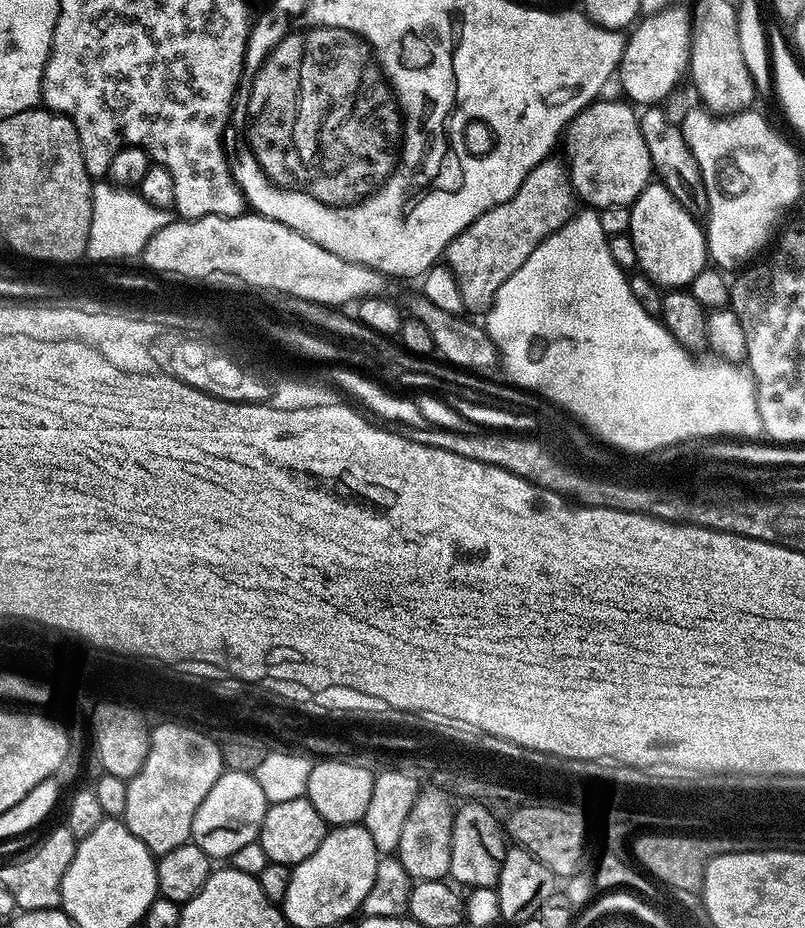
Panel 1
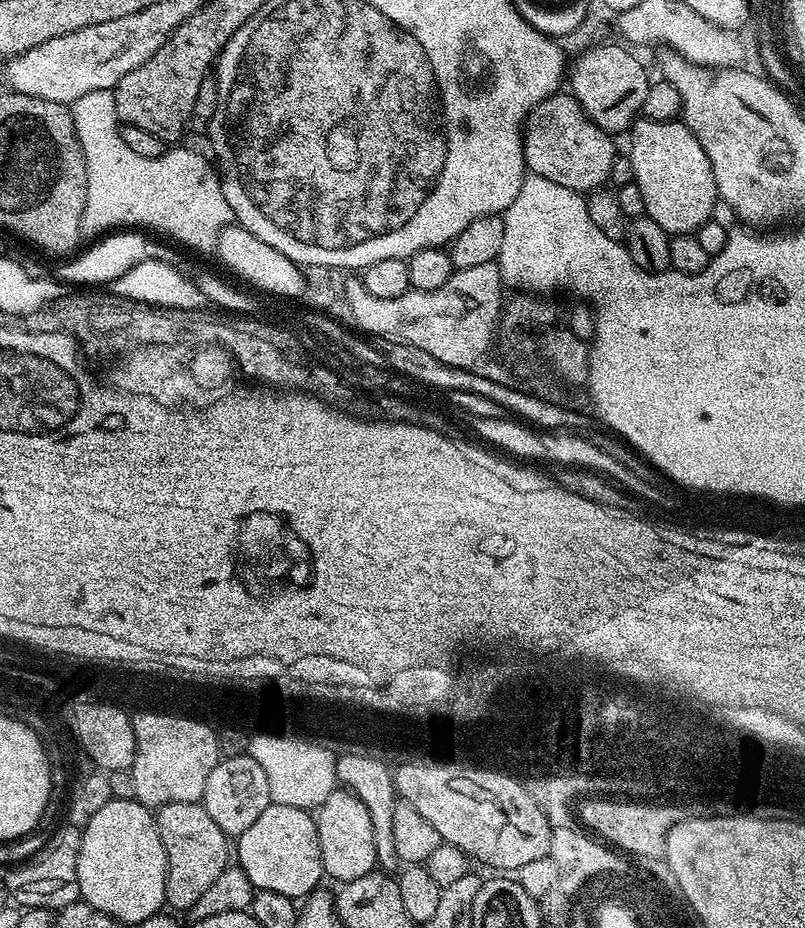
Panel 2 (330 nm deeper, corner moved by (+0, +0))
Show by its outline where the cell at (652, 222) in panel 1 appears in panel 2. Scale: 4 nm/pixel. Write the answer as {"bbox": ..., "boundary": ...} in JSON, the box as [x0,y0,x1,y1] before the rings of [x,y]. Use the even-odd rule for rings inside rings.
{"bbox":[626,118,718,237],"boundary":[[[637,118],[632,121],[630,129],[630,137],[632,136],[632,145],[626,148],[626,155],[630,158],[630,162],[634,166],[634,183],[642,192],[642,199],[645,203],[644,211],[650,218],[654,218],[654,222],[658,222],[658,226],[662,226],[662,230],[668,232],[669,237],[686,236],[695,234],[707,220],[713,219],[712,212],[718,205],[718,197],[716,194],[716,183],[714,182],[714,170],[710,170],[710,158],[706,158],[706,150],[702,150],[702,142],[698,142],[698,138],[694,138],[692,131],[687,128],[679,119],[675,120],[646,120]]]}

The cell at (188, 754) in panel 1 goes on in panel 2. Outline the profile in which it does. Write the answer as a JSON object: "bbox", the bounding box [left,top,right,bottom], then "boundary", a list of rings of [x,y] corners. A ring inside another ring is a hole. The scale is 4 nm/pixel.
{"bbox":[130,711,222,809],"boundary":[[[137,711],[135,715],[132,716],[132,725],[134,726],[134,738],[136,739],[136,757],[132,763],[130,769],[132,777],[134,778],[134,794],[136,799],[140,801],[141,804],[145,804],[147,808],[158,809],[164,804],[169,804],[170,802],[190,802],[195,804],[197,802],[203,801],[204,791],[206,790],[206,778],[210,778],[210,770],[214,770],[214,766],[218,761],[222,759],[222,753],[220,750],[220,738],[217,729],[212,729],[211,723],[205,722],[203,724],[203,719],[193,718],[188,714],[173,715],[170,712],[139,712]]]}

